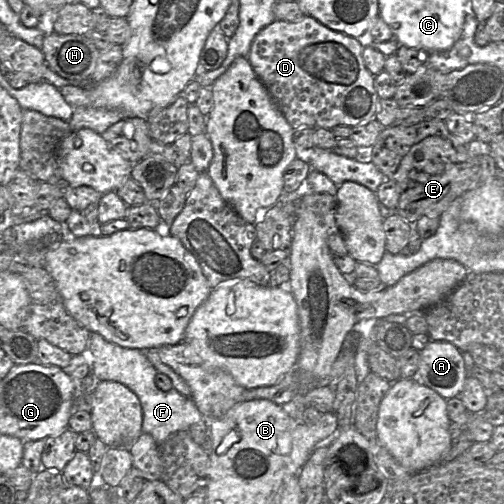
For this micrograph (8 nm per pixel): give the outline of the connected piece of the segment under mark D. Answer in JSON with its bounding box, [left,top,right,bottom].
[247,14,379,130]

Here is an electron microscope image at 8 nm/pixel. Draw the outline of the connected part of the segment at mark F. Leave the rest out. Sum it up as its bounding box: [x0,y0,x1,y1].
[87,332,205,445]

